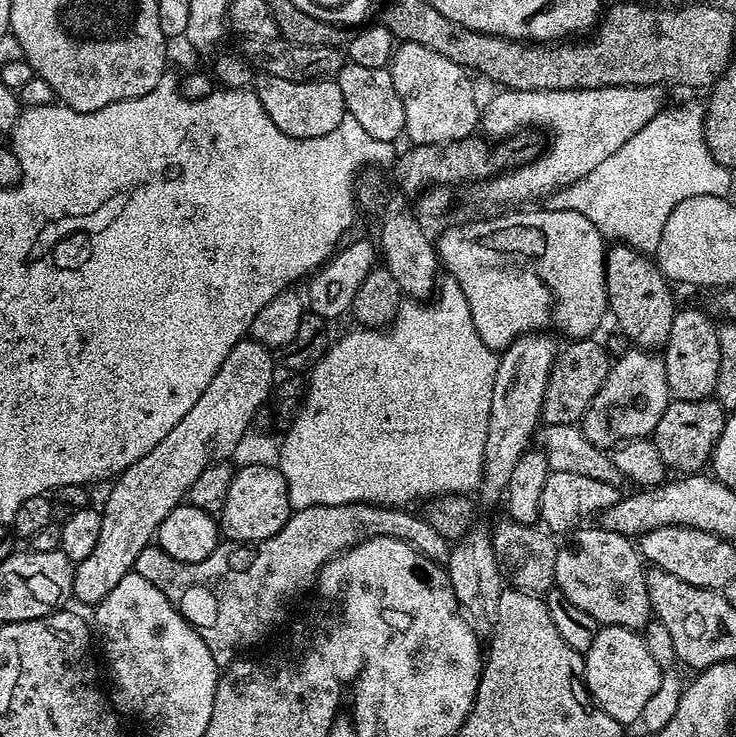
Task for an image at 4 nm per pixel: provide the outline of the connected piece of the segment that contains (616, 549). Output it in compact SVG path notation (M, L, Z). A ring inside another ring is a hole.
M580 526L567 533L565 544L556 549L556 582L555 587L570 598L580 609L586 610L597 625L613 624L623 628L643 629L652 616L650 594L646 590L646 564L637 545L629 537L611 532L599 526Z

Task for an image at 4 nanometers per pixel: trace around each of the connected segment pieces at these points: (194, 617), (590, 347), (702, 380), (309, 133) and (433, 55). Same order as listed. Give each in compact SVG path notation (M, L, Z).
M343 504L342 506L310 506L298 508L288 517L286 526L265 540L255 542L221 542L216 545L210 558L202 558L202 562L178 562L170 558L159 546L149 546L138 554L135 572L142 574L146 582L158 586L172 605L190 622L197 634L206 642L210 654L217 666L227 666L237 659L247 648L252 648L263 636L272 632L272 627L283 618L292 604L292 599L303 588L311 589L316 577L324 569L324 565L334 557L370 538L389 536L406 541L414 546L422 555L437 562L447 561L450 541L442 538L434 526L425 520L423 515L416 516L404 506L386 504Z
M576 338L559 349L555 362L552 363L550 378L546 382L546 394L542 398L541 421L545 425L566 426L579 425L584 419L594 394L602 390L606 374L610 367L610 353L605 345L596 338Z
M681 307L674 318L674 326L670 326L670 338L662 349L662 359L666 366L668 391L677 400L706 400L715 393L718 382L718 334L717 325L704 312L696 308Z
M260 74L255 77L254 90L271 121L288 137L299 140L330 134L347 115L342 90L332 78L294 81Z
M405 39L395 45L390 71L394 90L398 90L398 98L402 98L402 110L406 110L404 136L410 138L413 145L452 143L471 137L477 131L482 108L479 103L476 105L469 69L450 62L450 58L442 58L442 54L430 50L430 46Z

